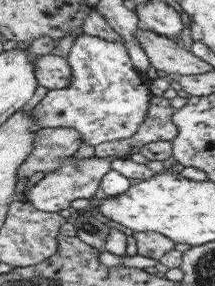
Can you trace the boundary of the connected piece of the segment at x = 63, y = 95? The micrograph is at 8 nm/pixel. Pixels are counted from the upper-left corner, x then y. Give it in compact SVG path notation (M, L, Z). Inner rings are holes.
M90 34L75 37L64 57L70 69L70 84L63 89L48 90L46 95L30 112L37 128L67 127L80 133L80 143L96 147L106 142L122 141L136 133L136 128L146 117L148 103L152 97L149 79L142 77L132 66L126 48L120 42L108 41Z

